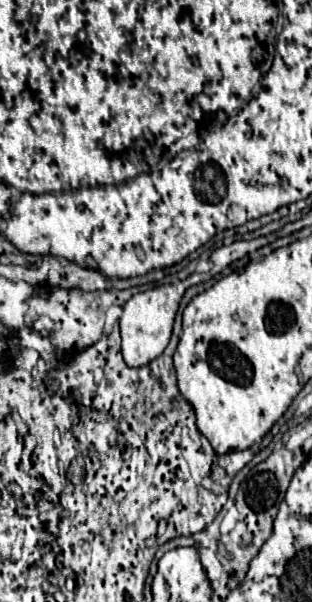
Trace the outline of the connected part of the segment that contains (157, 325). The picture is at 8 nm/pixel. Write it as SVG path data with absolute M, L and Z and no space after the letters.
M234 242L230 246L222 246L218 250L214 250L212 254L212 262L214 268L208 274L192 274L190 278L178 282L178 284L166 284L166 286L158 286L140 294L134 294L126 304L124 304L124 312L120 316L120 332L122 332L122 354L124 354L124 362L130 368L140 368L150 364L154 358L158 358L164 348L170 342L172 336L172 324L174 324L174 316L178 312L178 304L184 296L184 292L194 286L194 284L202 284L206 280L210 280L214 274L222 272L226 266L230 266L232 262L240 260L246 252L246 246L242 242Z

